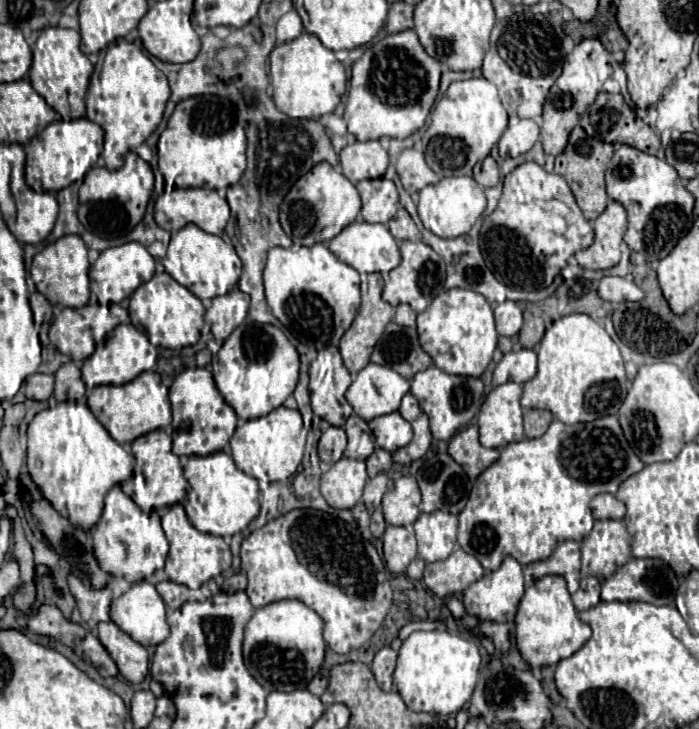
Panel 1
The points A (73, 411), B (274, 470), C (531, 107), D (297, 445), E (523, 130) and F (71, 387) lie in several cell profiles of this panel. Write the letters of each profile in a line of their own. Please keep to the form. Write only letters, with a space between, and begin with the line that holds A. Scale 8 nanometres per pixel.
A
B D
C
E
F

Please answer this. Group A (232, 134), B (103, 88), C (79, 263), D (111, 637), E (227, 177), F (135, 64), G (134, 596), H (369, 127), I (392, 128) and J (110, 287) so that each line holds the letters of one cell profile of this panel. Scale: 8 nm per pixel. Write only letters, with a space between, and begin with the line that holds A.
A E
B F
C
D
G
H I
J

